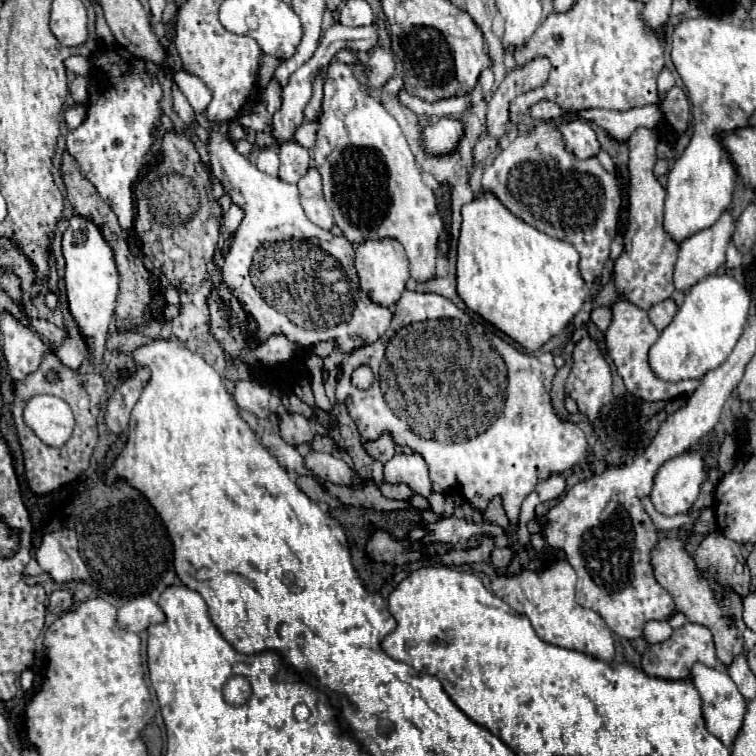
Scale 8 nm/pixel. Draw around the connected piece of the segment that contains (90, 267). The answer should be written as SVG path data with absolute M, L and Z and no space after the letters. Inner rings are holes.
M71 216L69 226L63 232L63 256L67 262L65 284L67 284L67 300L69 310L75 316L81 332L89 338L93 362L101 364L105 338L109 330L109 322L115 312L117 292L119 292L119 272L115 264L113 248L101 234L101 228L93 224L93 220L85 216Z

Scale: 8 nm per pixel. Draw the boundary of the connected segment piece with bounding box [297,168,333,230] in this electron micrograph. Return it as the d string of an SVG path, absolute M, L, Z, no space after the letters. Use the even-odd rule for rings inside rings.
M309 168L309 172L305 176L301 176L301 180L297 182L299 194L301 194L301 204L305 214L309 216L309 220L313 224L317 224L319 228L331 230L333 226L333 214L329 210L329 206L325 204L323 192L321 192L321 176L315 168Z

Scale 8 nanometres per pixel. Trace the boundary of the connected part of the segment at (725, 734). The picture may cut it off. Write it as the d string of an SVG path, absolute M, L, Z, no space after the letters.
M695 664L691 668L691 680L703 698L703 716L705 716L705 724L707 724L709 732L713 732L713 736L717 736L727 748L731 748L733 740L737 738L741 724L743 724L743 716L745 716L745 708L747 708L745 698L741 696L741 692L737 690L737 686L729 674L709 668L705 664Z

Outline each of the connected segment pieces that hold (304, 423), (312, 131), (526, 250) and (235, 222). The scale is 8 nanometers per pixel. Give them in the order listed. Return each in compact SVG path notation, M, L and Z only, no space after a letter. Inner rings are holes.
M283 412L279 416L279 434L287 444L309 444L315 436L311 422L307 418L303 418L301 414L291 414L291 412Z
M305 122L305 124L301 124L301 128L297 128L297 132L295 132L295 142L305 146L305 148L311 148L315 144L317 128L319 128L317 122Z
M493 194L477 196L465 204L461 224L461 238L457 250L457 292L469 310L483 316L487 322L505 332L511 340L521 344L527 352L539 350L581 310L589 290L579 274L577 250L557 238L549 238L533 226L513 216Z
M233 204L233 206L229 208L229 212L223 214L223 220L221 220L221 226L223 226L225 236L231 236L231 234L237 230L237 226L241 224L241 220L243 220L243 210Z

